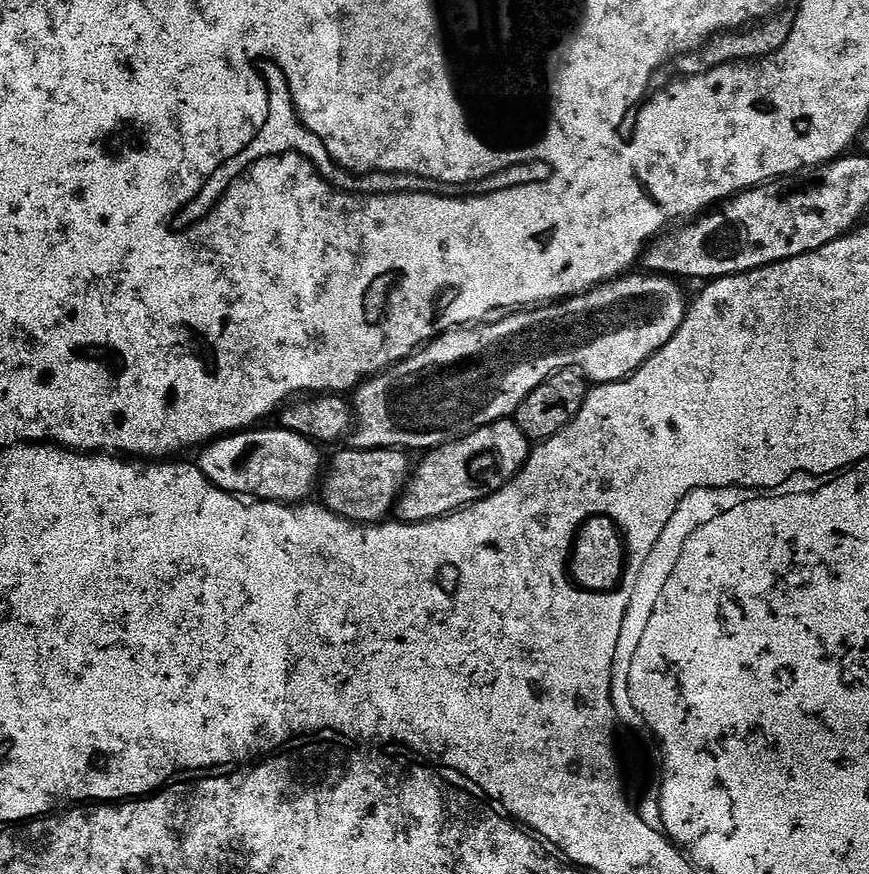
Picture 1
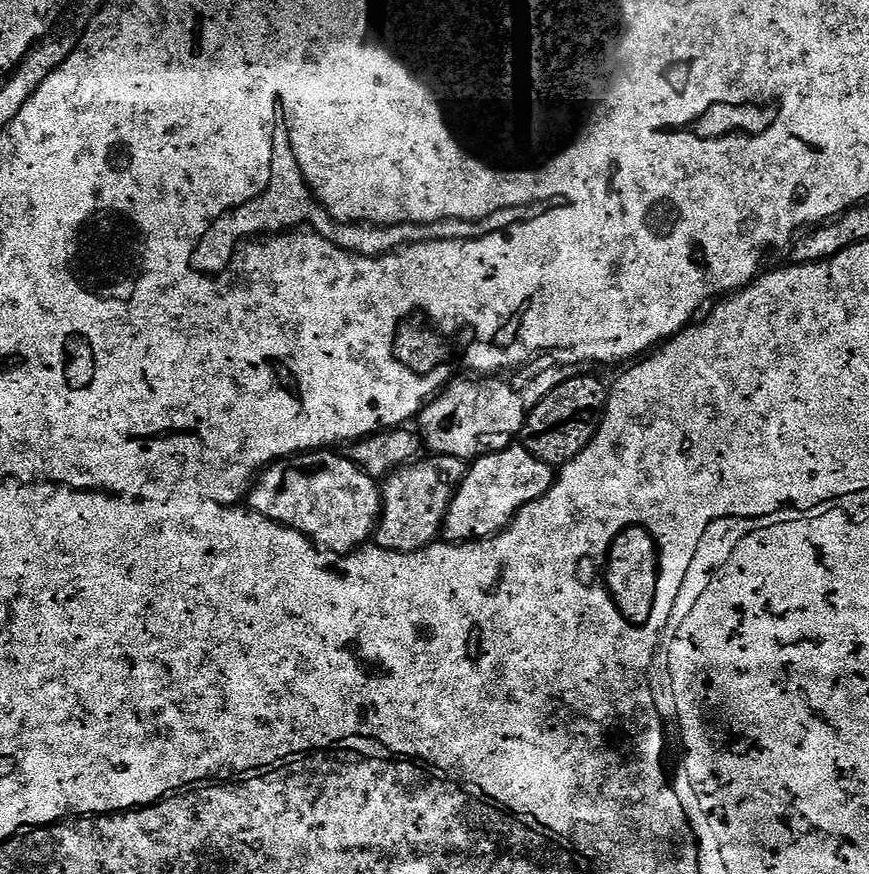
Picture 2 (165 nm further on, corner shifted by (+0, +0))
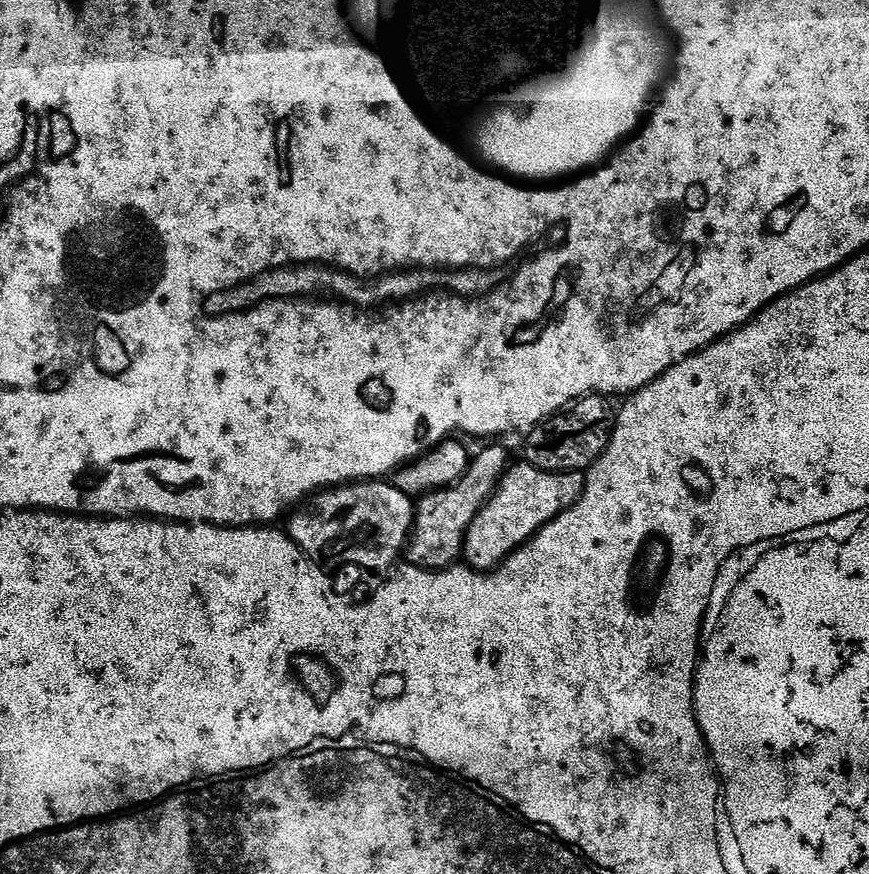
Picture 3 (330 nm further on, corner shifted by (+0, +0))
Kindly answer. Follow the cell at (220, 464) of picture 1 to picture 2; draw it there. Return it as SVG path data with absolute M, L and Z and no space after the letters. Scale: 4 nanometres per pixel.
M313 450L295 456L275 460L257 475L246 497L247 503L266 520L272 520L282 528L293 528L298 534L307 536L317 547L346 554L369 543L380 520L380 498L382 488L373 477L367 476L347 455L340 456L336 450Z

